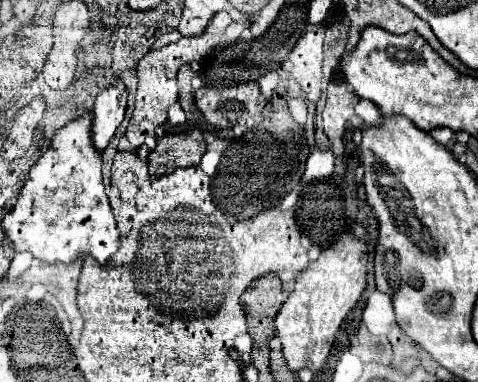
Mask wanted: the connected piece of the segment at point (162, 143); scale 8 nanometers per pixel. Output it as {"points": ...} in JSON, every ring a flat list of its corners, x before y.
{"points":[[191,128,181,134,163,136,157,140,155,150,151,150,147,158,149,174,159,176,159,166,165,166,167,174,177,168,197,166,205,150,207,150,207,144,199,128]]}

